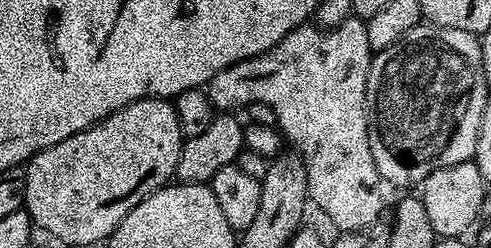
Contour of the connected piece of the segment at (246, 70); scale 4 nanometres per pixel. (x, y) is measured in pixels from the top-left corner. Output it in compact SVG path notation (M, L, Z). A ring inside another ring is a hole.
M349 17L340 26L324 28L318 24L304 24L298 26L293 32L289 32L289 36L285 36L273 48L269 48L263 54L258 54L252 58L241 60L237 64L233 64L229 68L225 68L221 72L217 72L217 76L213 76L213 80L208 82L205 89L209 100L214 104L216 111L219 112L239 112L253 104L269 104L269 108L273 108L275 113L275 126L281 131L282 137L292 142L294 149L301 155L305 164L305 172L307 173L307 196L312 203L322 212L333 220L339 232L367 230L368 227L374 227L380 220L379 213L383 210L383 190L385 191L385 183L383 178L377 172L377 164L373 164L373 152L369 148L369 136L367 135L367 77L369 76L369 68L373 51L369 44L369 32L367 31L367 23L364 19L357 17Z

